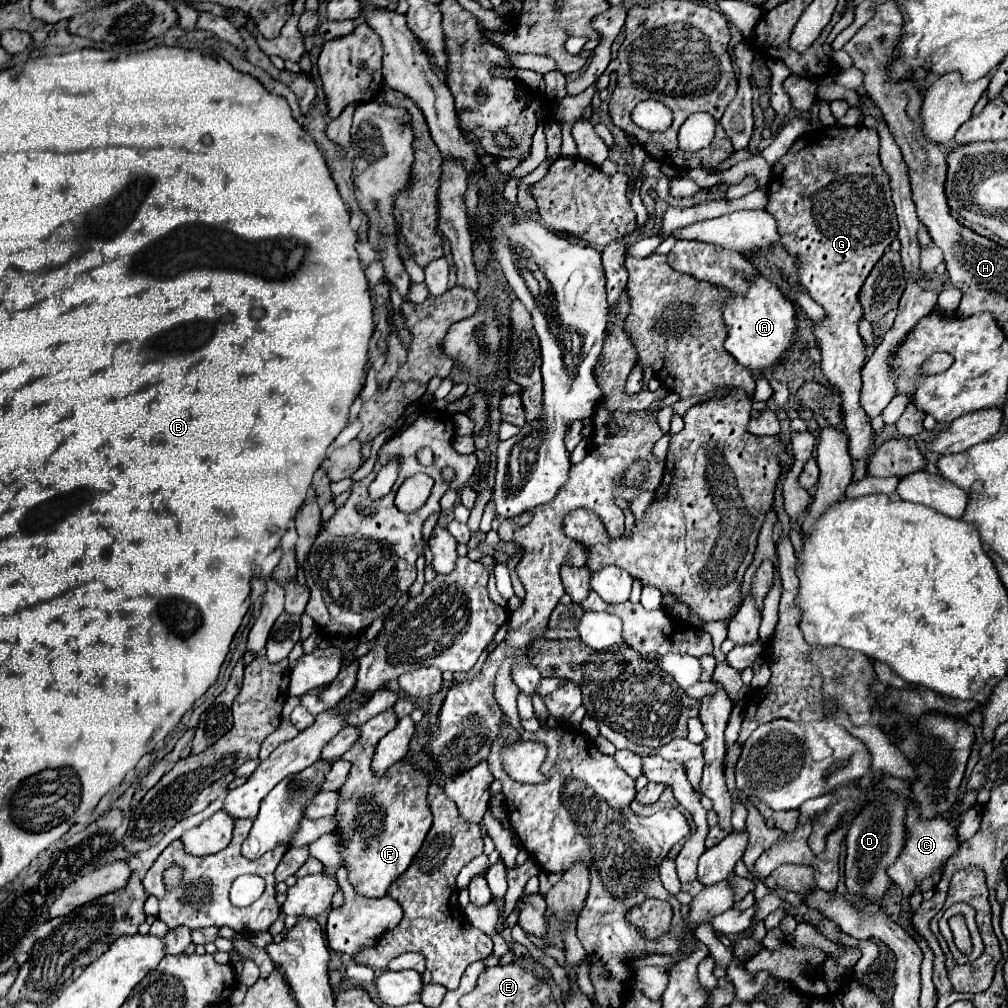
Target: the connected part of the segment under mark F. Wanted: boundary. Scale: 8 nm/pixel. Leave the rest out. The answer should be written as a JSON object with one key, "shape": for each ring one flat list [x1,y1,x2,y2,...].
{"shape":[[394,708,380,712,372,720,358,726,358,742,350,748,350,752,342,754,344,760,352,762,352,768,346,782,338,790,334,830,340,836,340,854,342,864,348,870,348,880,354,890,366,898,386,896,390,882,410,866,432,826,432,812,426,800,428,778,412,762,398,760,386,770,384,776,376,776,372,772,370,764,376,744,396,728,396,722,398,718]]}

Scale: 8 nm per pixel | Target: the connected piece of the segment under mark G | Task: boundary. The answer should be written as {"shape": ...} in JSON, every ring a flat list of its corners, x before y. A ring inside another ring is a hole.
{"shape":[[822,126,814,132,800,136,790,150,772,166,770,182,768,182,768,206,766,212,774,216,778,222,778,234,782,244,790,256,798,258,798,282,802,288,808,290,812,300,816,300,826,316,822,322,814,322,814,336,816,344,822,354,822,374,828,382,842,394,842,410,844,410,844,432,848,436,850,456,854,460,854,480,866,476,866,460,874,450,874,430,866,422,866,412,858,408,858,392,862,388,860,372,866,362,866,346,858,334,858,320,862,316,862,308,858,304,858,294,864,286,866,276,880,260,884,250,898,234,894,202,890,196,890,182,888,176,882,172,880,158,880,136,874,128,854,126,854,128,840,128,840,126],[836,162,836,172,826,172,826,166]]}

